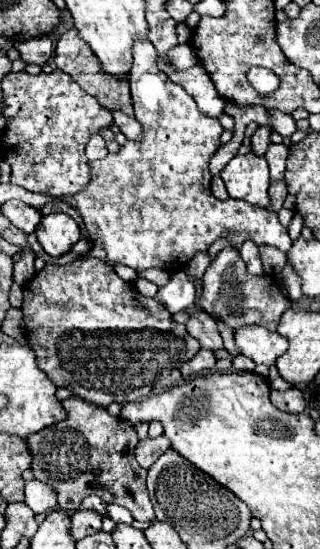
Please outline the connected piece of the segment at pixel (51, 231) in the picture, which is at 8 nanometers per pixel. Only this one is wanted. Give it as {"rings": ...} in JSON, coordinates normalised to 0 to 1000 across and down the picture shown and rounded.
{"rings":[[[159,388],[128,399],[109,417],[116,439],[159,468],[191,468],[253,435],[247,410],[203,388]]]}

